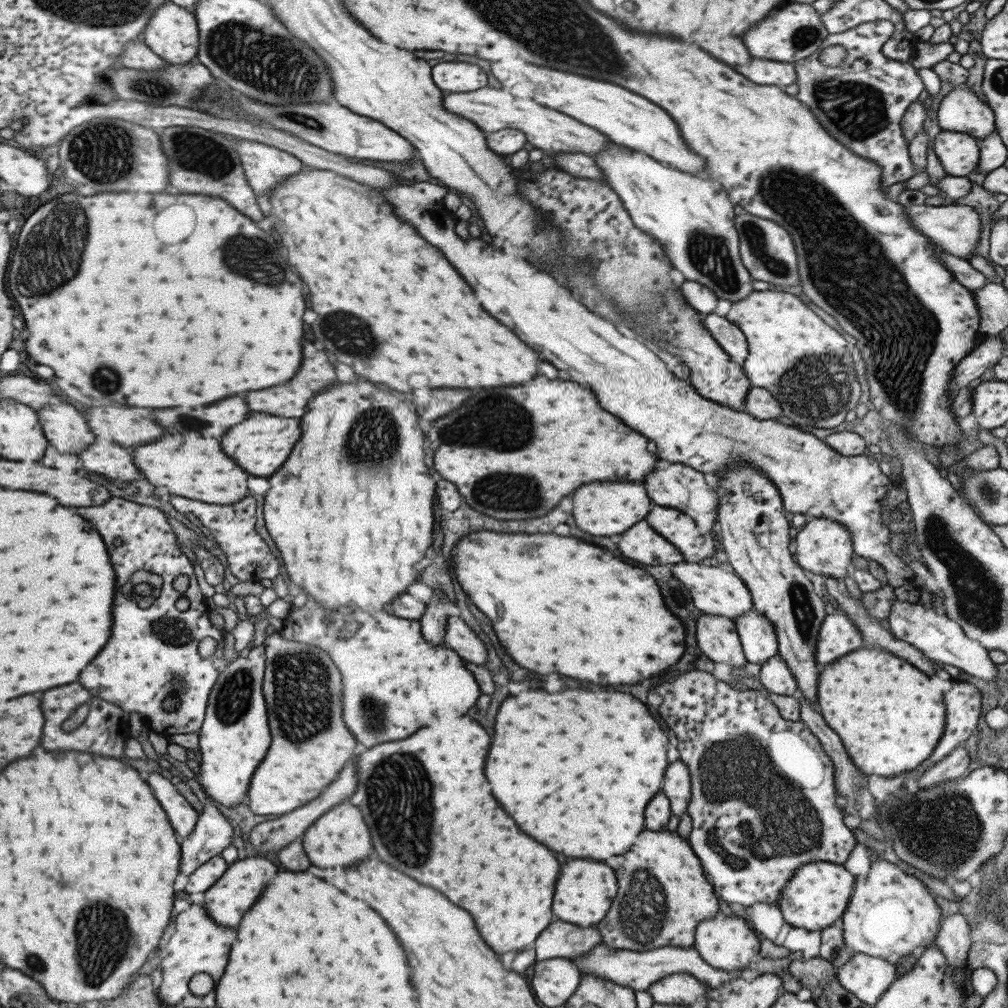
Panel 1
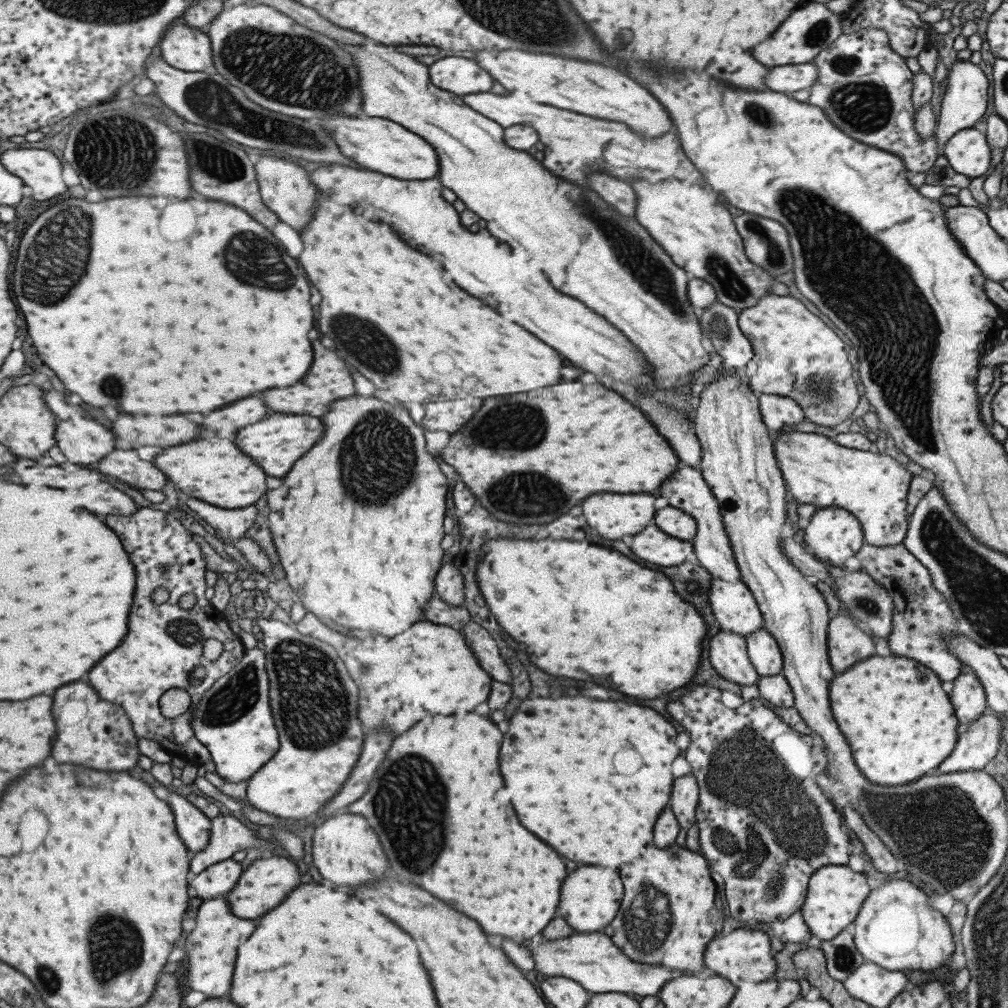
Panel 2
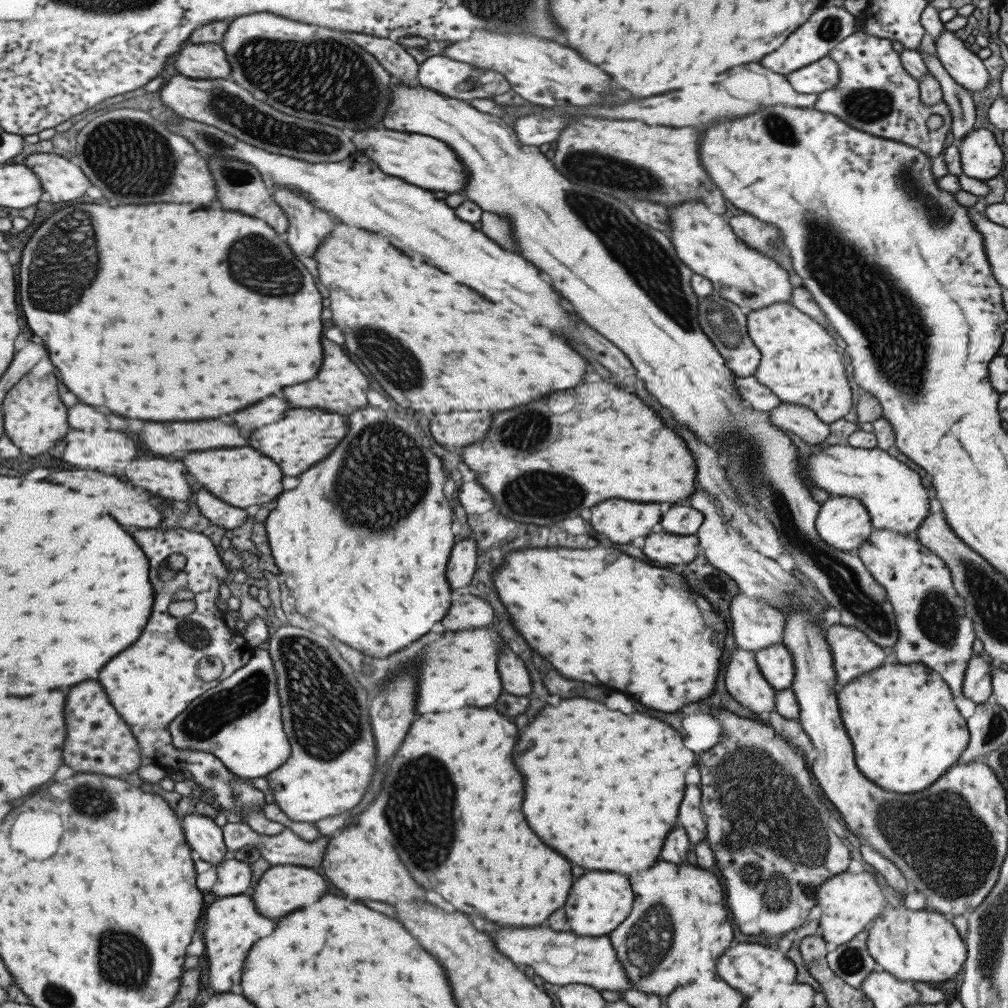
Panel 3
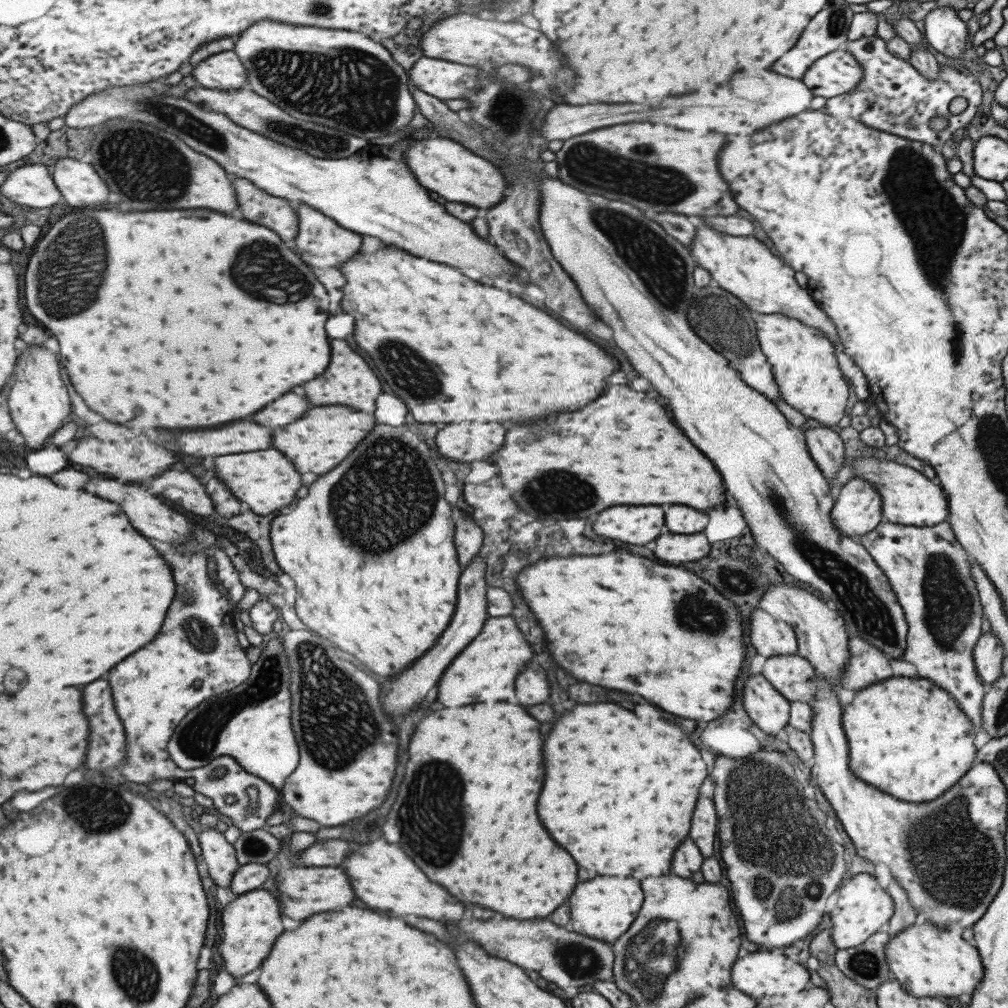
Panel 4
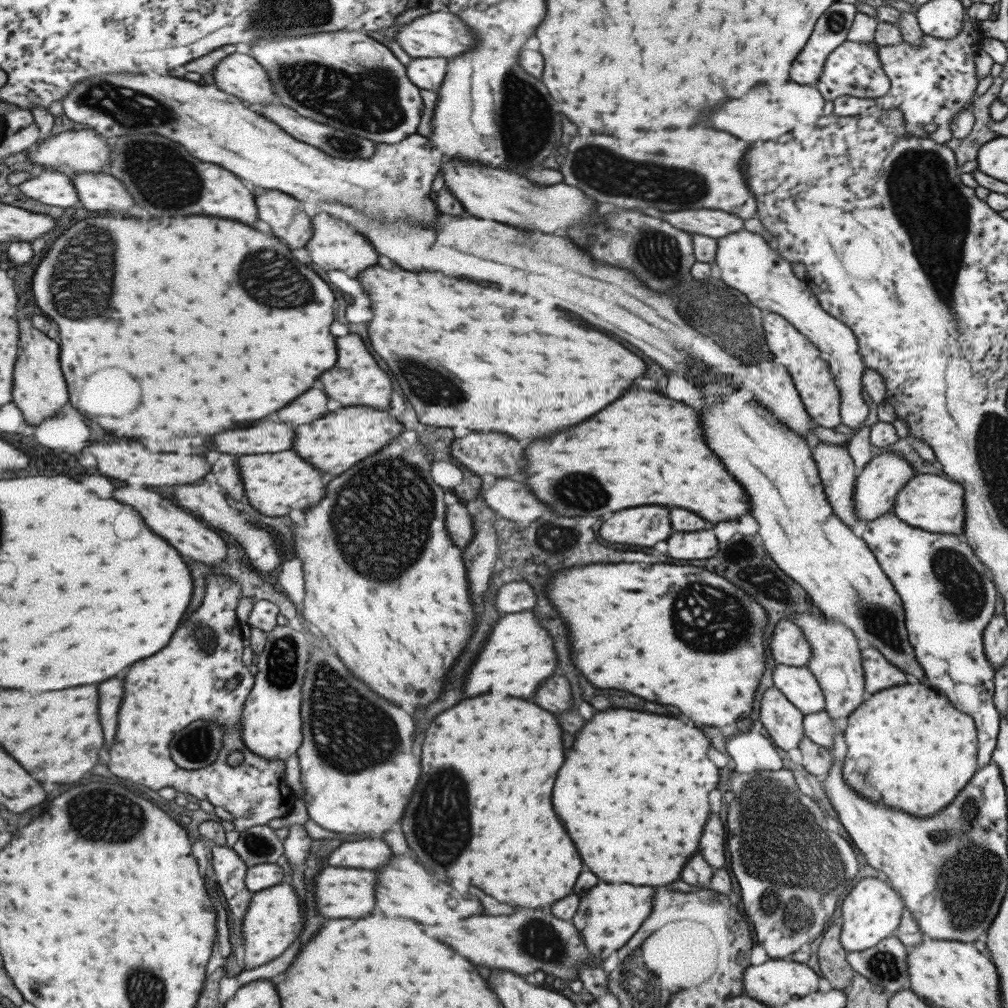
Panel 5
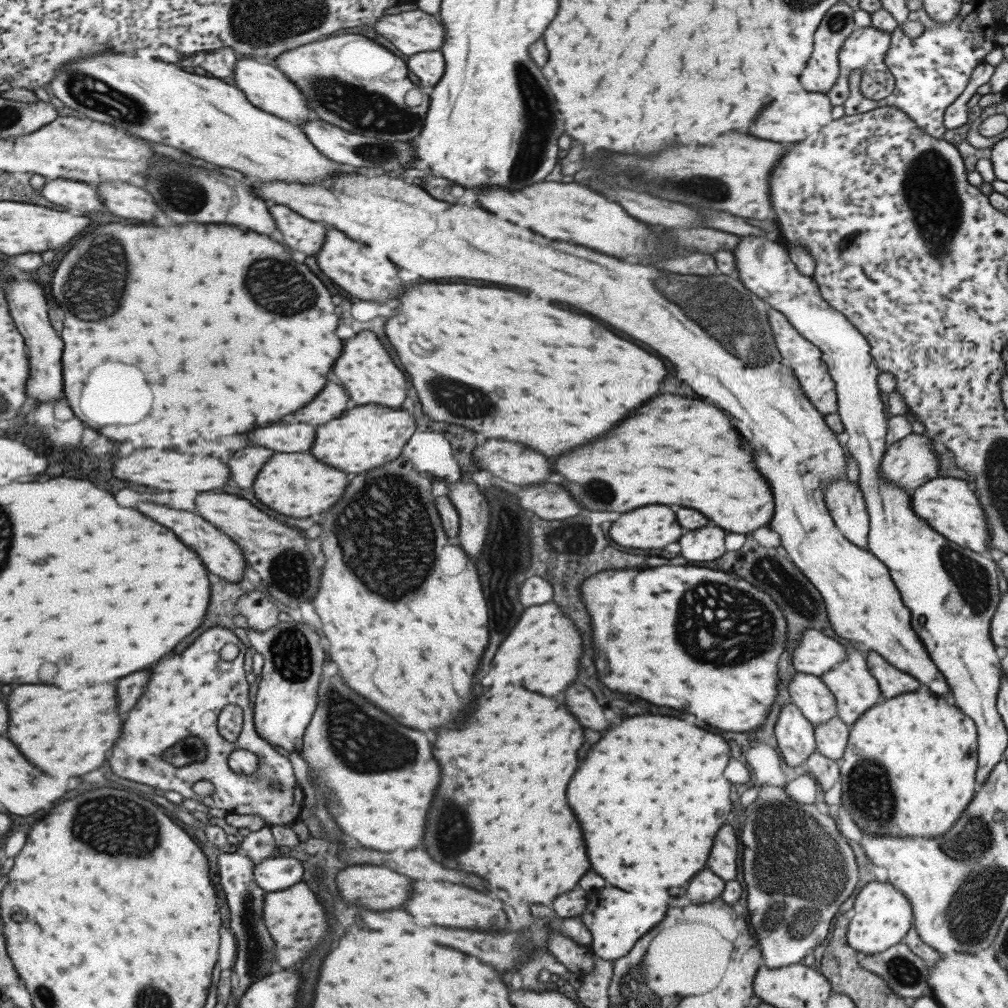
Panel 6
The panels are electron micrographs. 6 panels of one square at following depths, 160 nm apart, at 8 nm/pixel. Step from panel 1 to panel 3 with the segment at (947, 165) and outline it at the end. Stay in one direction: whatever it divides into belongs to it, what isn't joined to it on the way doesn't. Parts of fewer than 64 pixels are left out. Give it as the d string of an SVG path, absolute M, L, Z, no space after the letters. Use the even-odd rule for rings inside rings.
M971 129L957 142L959 162L965 176L989 180L1001 170L1003 153L988 129Z

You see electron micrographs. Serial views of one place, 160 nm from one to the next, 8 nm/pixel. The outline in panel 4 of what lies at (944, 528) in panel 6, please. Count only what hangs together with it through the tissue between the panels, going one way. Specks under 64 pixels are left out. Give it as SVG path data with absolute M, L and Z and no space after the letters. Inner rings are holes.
M857 457L848 464L854 476L866 480L878 492L883 520L891 524L924 527L947 521L949 516L945 493L936 481L930 481L923 473L890 460L873 457Z

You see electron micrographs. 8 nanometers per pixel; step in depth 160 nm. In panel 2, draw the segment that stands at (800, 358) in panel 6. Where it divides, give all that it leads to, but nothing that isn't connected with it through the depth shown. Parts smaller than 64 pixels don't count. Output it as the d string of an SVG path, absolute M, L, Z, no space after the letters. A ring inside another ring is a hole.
M764 295L755 306L742 308L735 314L738 329L749 341L753 353L745 366L747 385L757 395L774 394L794 400L803 411L807 422L819 426L835 426L843 422L853 412L859 400L859 394L851 378L851 364L847 360L847 353L843 351L845 344L817 316L807 312L807 308L799 300L789 295Z

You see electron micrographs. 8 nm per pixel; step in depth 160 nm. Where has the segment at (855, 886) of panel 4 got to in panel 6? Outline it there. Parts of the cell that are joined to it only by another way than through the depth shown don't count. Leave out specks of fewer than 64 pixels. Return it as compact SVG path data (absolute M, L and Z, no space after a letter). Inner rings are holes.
M879 881L865 883L853 900L853 916L846 928L846 943L861 955L883 952L894 944L901 943L903 936L912 927L913 915L905 896L891 884Z

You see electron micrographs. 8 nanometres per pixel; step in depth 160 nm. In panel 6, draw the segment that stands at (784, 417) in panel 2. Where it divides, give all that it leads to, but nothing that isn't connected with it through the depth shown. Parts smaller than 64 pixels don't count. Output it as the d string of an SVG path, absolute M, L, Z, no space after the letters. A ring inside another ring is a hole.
M845 477L827 483L824 503L838 531L849 542L866 549L868 515L858 484Z

